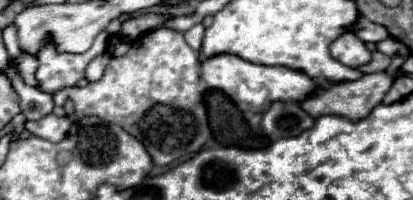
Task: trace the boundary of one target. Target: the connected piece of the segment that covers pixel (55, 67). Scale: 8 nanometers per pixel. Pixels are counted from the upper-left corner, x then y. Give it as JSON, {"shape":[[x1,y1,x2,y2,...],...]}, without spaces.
{"shape":[[101,31,95,37,95,43,85,53,61,53,55,49,55,43,51,37,45,39,43,47,37,53,39,67,35,71,37,89,45,93,57,93,65,87,73,87,79,79,85,77,85,69,97,55,105,53,109,43,109,35]]}

